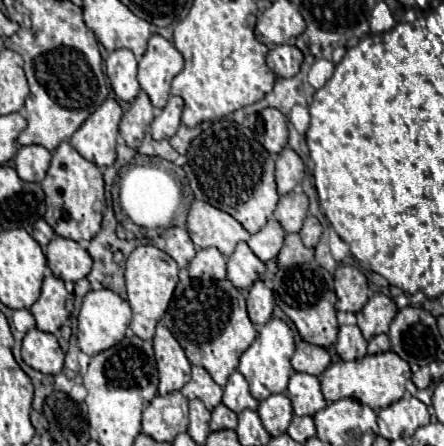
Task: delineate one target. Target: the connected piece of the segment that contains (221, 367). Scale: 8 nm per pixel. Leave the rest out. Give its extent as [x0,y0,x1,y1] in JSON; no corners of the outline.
[163,270,257,386]

